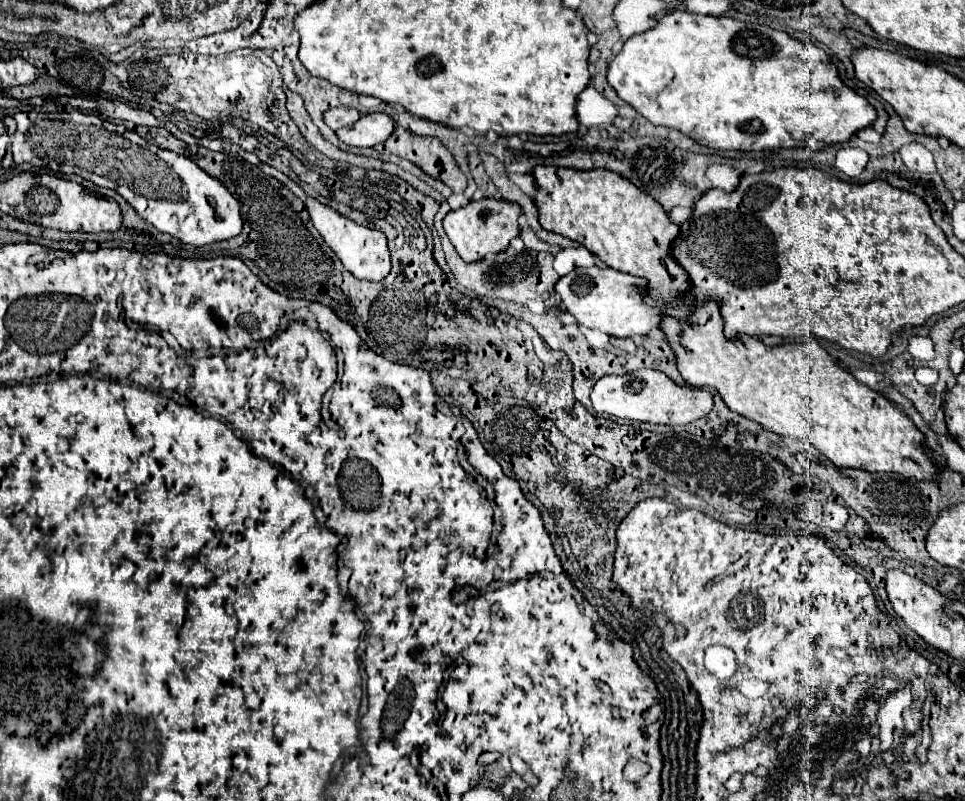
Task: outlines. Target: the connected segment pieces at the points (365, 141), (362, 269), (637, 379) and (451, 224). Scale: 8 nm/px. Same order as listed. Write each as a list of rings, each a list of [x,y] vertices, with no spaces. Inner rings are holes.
[[[373,112],[361,116],[355,124],[345,126],[337,130],[337,136],[341,142],[349,146],[359,146],[359,148],[371,148],[377,146],[379,142],[385,142],[395,128],[395,122],[391,116],[383,112]]]
[[[305,196],[301,200],[305,202],[305,208],[311,214],[313,226],[319,230],[319,234],[323,236],[327,246],[337,254],[337,258],[341,260],[345,270],[349,270],[351,274],[355,274],[361,280],[373,280],[373,282],[379,282],[389,274],[389,270],[391,270],[389,248],[387,248],[387,238],[385,238],[385,234],[381,230],[361,226],[361,224],[349,220],[347,216],[341,216],[331,206],[321,204],[317,198]]]
[[[637,370],[621,376],[605,376],[591,390],[593,410],[605,416],[631,418],[653,424],[689,424],[707,416],[713,408],[713,396],[709,390],[679,386],[659,370]]]
[[[495,198],[471,200],[467,206],[459,210],[451,210],[443,218],[443,230],[449,236],[451,244],[455,246],[457,254],[465,262],[475,262],[489,252],[495,252],[495,254],[503,252],[509,246],[509,240],[519,236],[519,224],[517,224],[519,214],[521,214],[521,208],[507,200],[495,200]]]

